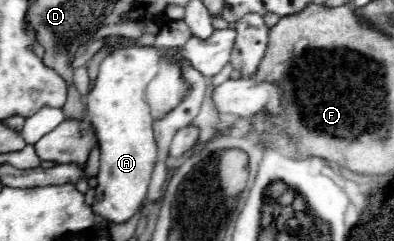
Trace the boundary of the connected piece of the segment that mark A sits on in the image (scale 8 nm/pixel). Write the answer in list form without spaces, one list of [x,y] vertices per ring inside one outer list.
[[[234,29],[214,31],[208,39],[190,37],[184,47],[122,47],[112,51],[98,69],[94,87],[86,93],[86,111],[100,143],[100,171],[92,209],[110,223],[128,221],[146,201],[150,175],[158,147],[152,125],[188,95],[190,85],[182,75],[182,63],[190,63],[206,77],[214,77],[228,61],[234,47]]]

